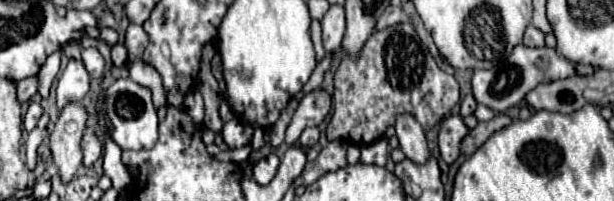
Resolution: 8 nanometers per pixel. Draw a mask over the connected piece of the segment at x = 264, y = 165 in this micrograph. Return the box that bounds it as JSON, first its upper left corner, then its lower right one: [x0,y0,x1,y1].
[253,153,279,185]

